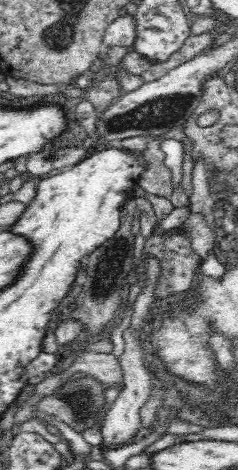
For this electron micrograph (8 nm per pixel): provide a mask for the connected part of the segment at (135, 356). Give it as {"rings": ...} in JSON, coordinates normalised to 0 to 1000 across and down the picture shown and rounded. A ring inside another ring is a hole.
{"rings":[[[618,551],[609,566],[618,566],[618,598],[609,598],[605,613],[592,615],[592,623],[584,623],[584,632],[567,645],[567,666],[555,672],[550,696],[525,702],[517,713],[525,743],[500,774],[521,802],[521,821],[445,879],[445,889],[429,900],[429,930],[437,934],[433,938],[441,938],[441,951],[450,953],[517,949],[517,943],[542,938],[550,926],[567,923],[571,917],[597,909],[584,870],[622,853],[639,828],[634,800],[626,800],[626,791],[618,791],[601,774],[601,747],[576,726],[584,726],[584,717],[592,717],[592,691],[609,687],[609,679],[618,679],[618,670],[626,670],[618,653],[643,643],[639,615],[664,600],[655,598],[655,589],[664,587],[664,577],[676,574],[676,564],[664,562],[655,551]]]}

